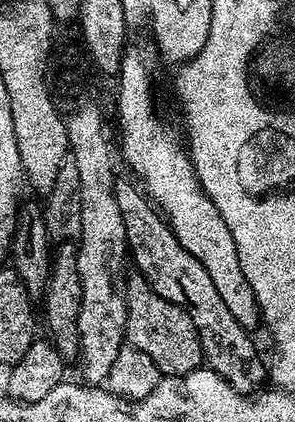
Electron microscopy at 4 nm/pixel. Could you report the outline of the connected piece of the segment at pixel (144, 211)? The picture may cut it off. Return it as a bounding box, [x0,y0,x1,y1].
[116,178,265,395]

